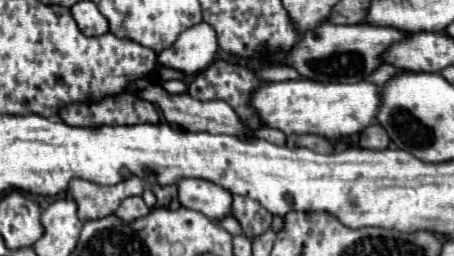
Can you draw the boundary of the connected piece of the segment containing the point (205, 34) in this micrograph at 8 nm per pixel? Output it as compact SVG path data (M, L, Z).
M202 21L186 29L172 47L164 49L158 55L158 65L178 69L186 75L194 75L210 67L218 49L220 47L218 47L216 31Z

